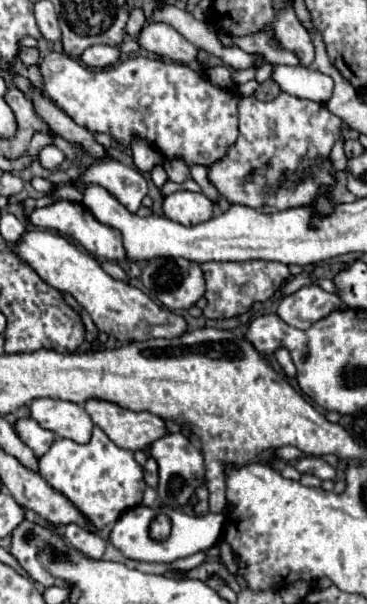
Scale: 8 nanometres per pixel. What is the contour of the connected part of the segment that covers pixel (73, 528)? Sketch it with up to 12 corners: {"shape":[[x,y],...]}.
{"shape":[[69,523],[63,535],[89,557],[103,557],[105,539],[95,531]]}

